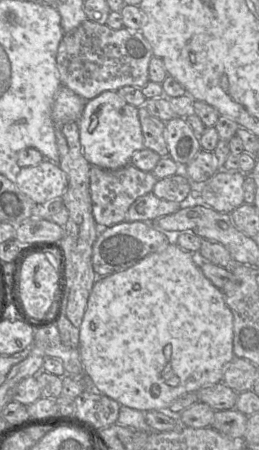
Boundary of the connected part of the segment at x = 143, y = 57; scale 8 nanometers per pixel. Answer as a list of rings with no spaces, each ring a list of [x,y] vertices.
[[[86,19],[71,32],[64,33],[57,52],[57,69],[62,86],[89,101],[105,91],[125,86],[143,89],[149,80],[152,48],[141,31],[123,27],[111,29]]]

